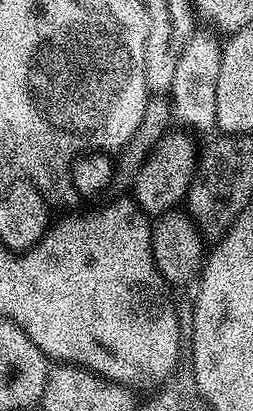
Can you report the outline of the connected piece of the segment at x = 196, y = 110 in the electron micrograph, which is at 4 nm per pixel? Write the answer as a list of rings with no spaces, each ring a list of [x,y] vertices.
[[[203,29],[197,30],[186,41],[186,49],[182,49],[182,61],[178,61],[178,70],[174,72],[174,85],[170,92],[172,105],[172,118],[181,128],[189,132],[213,130],[216,127],[216,114],[218,113],[218,69],[222,69],[221,40],[207,35]]]

